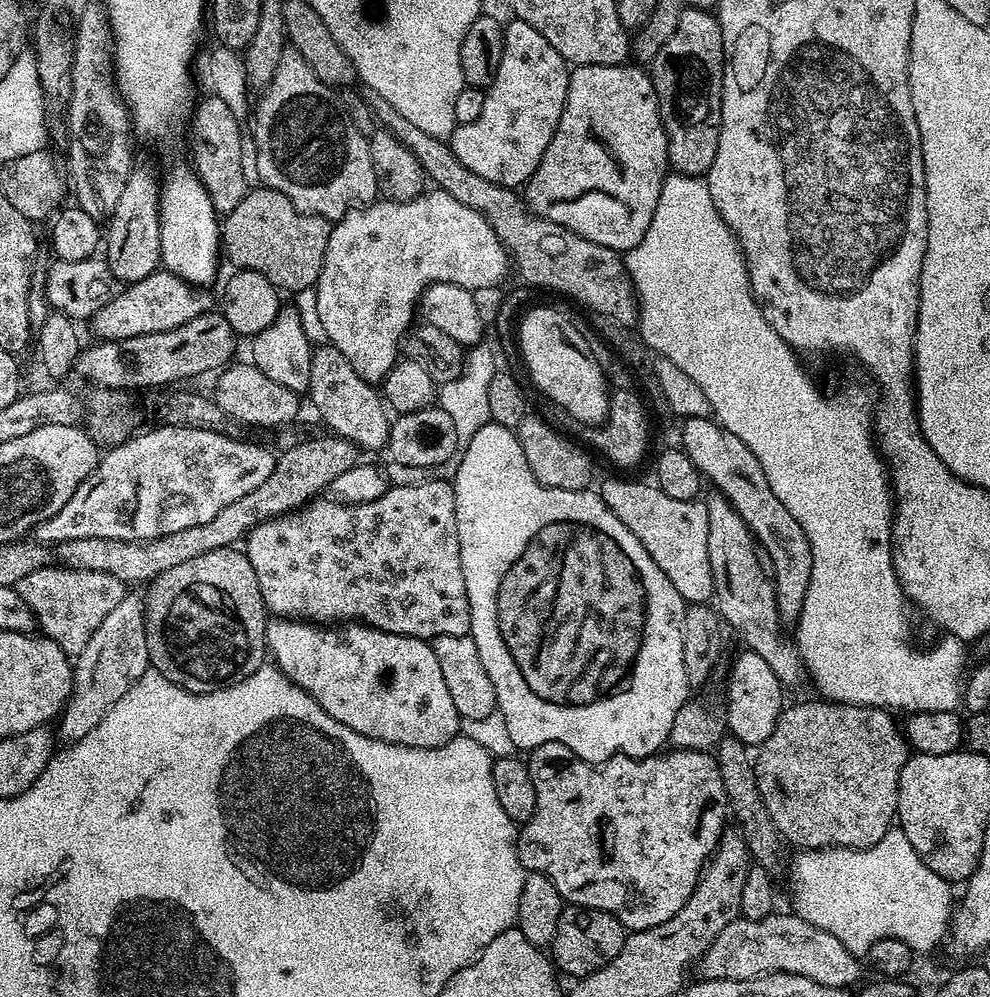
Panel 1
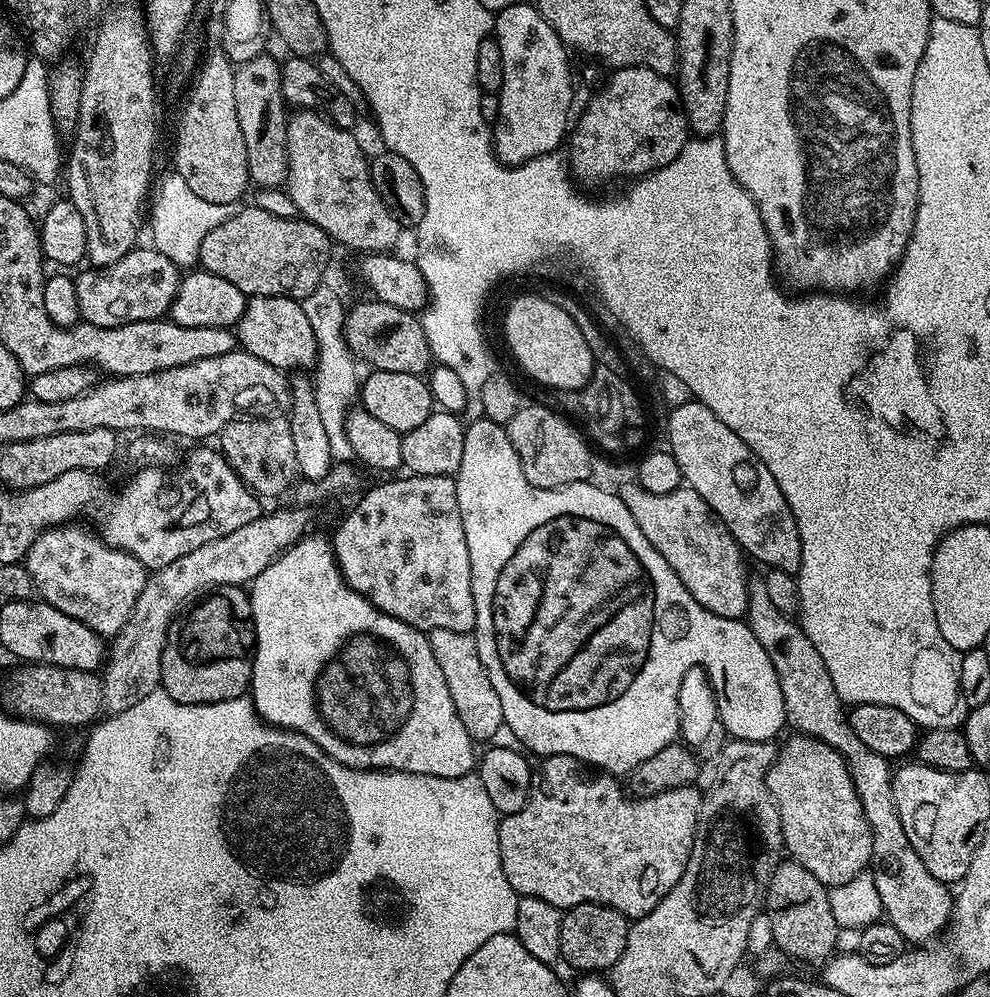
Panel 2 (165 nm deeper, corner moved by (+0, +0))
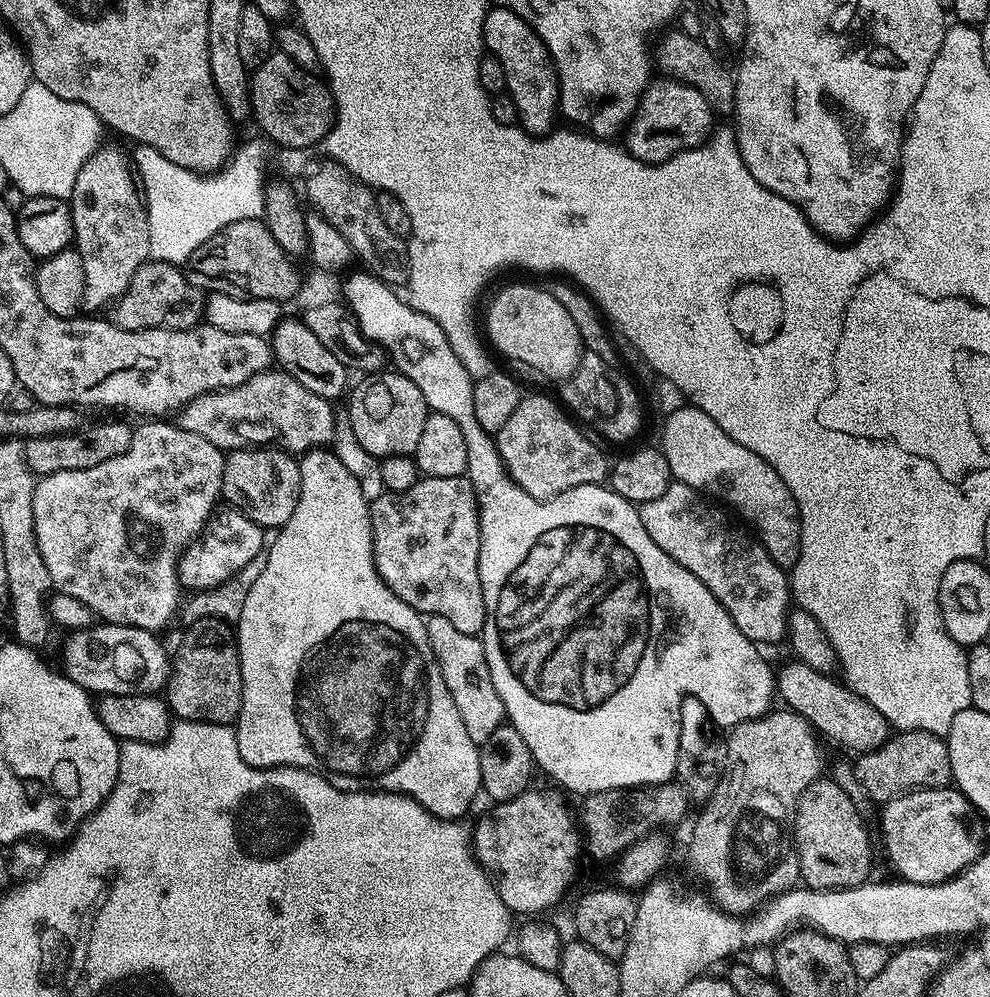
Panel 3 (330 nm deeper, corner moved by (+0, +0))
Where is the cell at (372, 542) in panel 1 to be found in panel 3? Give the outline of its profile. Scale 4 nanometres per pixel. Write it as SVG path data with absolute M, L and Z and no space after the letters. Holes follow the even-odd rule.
M467 475L455 476L454 478L434 478L425 476L418 479L416 484L410 486L405 492L385 491L376 500L371 501L370 511L372 514L372 561L376 567L376 573L382 578L382 582L392 591L395 596L402 598L406 606L410 606L423 614L425 617L441 616L446 618L462 634L480 636L484 631L486 622L486 602L482 598L482 582L480 581L480 523L479 509L476 507L476 492L472 489L472 481Z

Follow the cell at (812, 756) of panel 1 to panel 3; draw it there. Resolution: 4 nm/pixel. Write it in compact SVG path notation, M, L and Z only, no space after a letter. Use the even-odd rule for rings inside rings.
M831 778L810 782L810 786L802 790L796 800L792 817L792 835L800 859L800 880L807 887L817 890L856 888L869 879L868 871L872 868L872 840L868 837L868 828L860 816L863 816L861 809L848 797L846 790L842 790L842 786L838 786Z

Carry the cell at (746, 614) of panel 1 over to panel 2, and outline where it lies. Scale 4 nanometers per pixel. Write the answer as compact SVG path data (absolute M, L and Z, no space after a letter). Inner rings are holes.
M756 578L749 583L746 623L754 638L762 642L762 650L770 654L770 662L774 662L778 686L782 686L787 727L826 742L826 746L842 754L846 762L854 790L862 802L862 814L866 814L866 822L870 826L870 875L874 878L874 886L878 890L880 906L887 923L894 925L909 945L924 946L935 941L952 919L954 892L949 885L934 878L930 870L926 870L922 858L918 858L914 846L910 846L910 838L906 838L906 830L902 826L902 818L898 818L898 806L894 802L894 768L893 765L888 765L891 764L889 757L870 750L870 746L866 746L866 742L862 742L862 738L854 734L854 730L848 725L846 705L840 699L838 690L834 690L834 682L830 682L830 670L826 670L822 654L814 650L814 642L810 642L799 623L793 617L782 614L782 610L777 610L774 602L770 602L763 579Z

